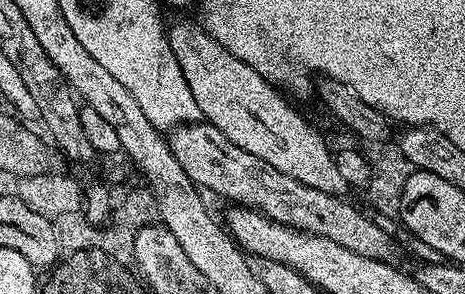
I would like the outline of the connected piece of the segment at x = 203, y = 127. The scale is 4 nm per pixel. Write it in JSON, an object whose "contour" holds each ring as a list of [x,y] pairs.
{"contour":[[[184,123],[174,126],[170,133],[169,144],[177,163],[181,163],[181,171],[185,171],[185,175],[189,175],[191,182],[200,190],[208,189],[231,201],[227,203],[234,203],[244,209],[255,209],[285,227],[333,239],[333,243],[349,247],[349,251],[357,251],[357,255],[365,255],[365,259],[385,262],[392,260],[393,237],[377,227],[372,216],[366,217],[355,206],[343,201],[347,199],[342,196],[305,187],[305,183],[297,183],[297,179],[281,175],[280,171],[265,163],[264,159],[231,143],[211,124]]]}

